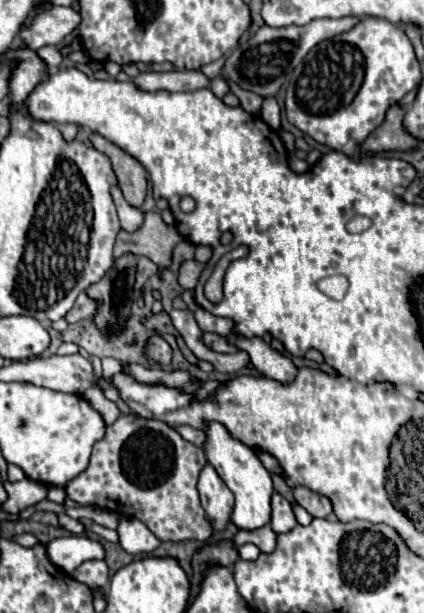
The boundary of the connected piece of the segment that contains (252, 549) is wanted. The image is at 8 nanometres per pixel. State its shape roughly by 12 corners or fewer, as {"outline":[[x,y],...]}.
{"outline":[[252,543],[240,545],[238,555],[244,561],[254,561],[260,549]]}

